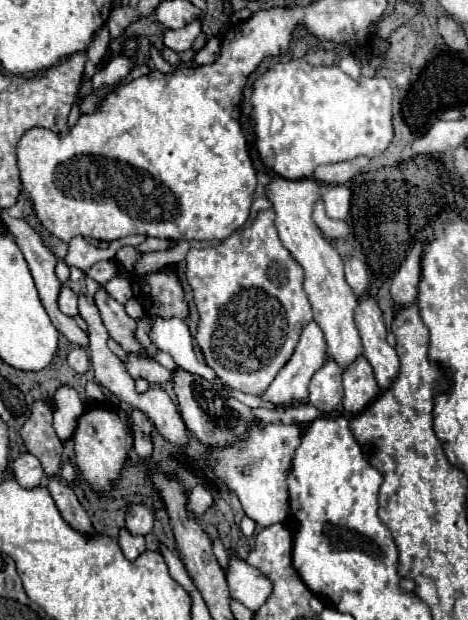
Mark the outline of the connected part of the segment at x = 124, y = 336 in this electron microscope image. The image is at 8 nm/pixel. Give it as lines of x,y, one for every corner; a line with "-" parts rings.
100,286
98,288
98,292
94,294
94,302
96,302
96,306
98,306
98,310
100,310
100,316
102,316
102,322
104,322
104,326
106,326
106,330
108,330
108,334
126,350
126,352
136,352
136,354
142,354
142,356
146,356
144,352
142,352
142,346
136,342
136,338
134,338
134,330
136,330
136,322
126,314
126,310
124,310
124,306
122,304
118,304
106,290
104,290
104,286

